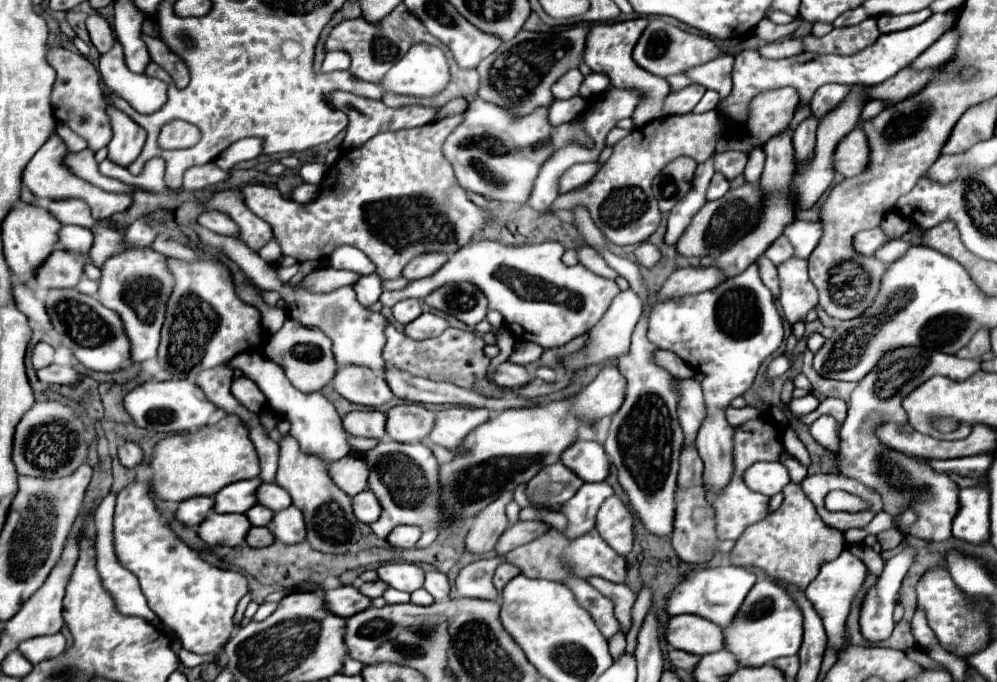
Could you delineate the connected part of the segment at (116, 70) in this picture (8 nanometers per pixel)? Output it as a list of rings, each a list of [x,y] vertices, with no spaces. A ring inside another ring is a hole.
[[[115,42],[111,52],[101,56],[99,72],[103,84],[127,100],[139,114],[153,114],[167,102],[167,84],[157,78],[131,72],[125,64],[119,42]]]

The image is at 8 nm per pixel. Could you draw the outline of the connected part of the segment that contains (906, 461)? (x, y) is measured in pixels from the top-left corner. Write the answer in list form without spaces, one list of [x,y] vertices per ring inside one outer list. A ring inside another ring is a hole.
[[[903,346],[889,350],[883,354],[877,366],[857,382],[857,388],[851,394],[847,420],[841,426],[841,454],[837,456],[839,470],[849,474],[849,478],[857,478],[865,486],[877,490],[883,496],[883,510],[895,518],[895,526],[899,528],[899,514],[905,508],[915,508],[919,520],[909,528],[907,534],[915,538],[923,538],[929,542],[943,542],[951,538],[951,522],[953,514],[957,514],[957,484],[947,474],[937,474],[935,470],[925,468],[917,460],[907,454],[895,452],[885,444],[877,442],[873,428],[881,422],[907,422],[907,414],[901,408],[901,400],[913,392],[917,386],[927,382],[933,376],[947,376],[951,380],[965,380],[981,368],[977,360],[959,358],[953,354],[927,350],[921,346]]]

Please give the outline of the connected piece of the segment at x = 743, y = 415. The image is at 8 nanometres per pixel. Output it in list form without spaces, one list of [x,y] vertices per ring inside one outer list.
[[[728,406],[725,416],[731,426],[737,427],[749,420],[762,418],[763,413],[752,406],[746,406],[740,409]]]

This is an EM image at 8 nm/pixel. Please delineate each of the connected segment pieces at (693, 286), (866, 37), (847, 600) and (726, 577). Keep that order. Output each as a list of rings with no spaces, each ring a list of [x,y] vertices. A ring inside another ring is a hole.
[[[687,266],[675,270],[661,292],[657,294],[657,300],[671,298],[677,294],[695,294],[701,290],[711,290],[717,284],[723,282],[723,272],[717,266]]]
[[[867,18],[855,26],[843,26],[833,28],[823,38],[805,36],[805,50],[817,52],[817,54],[855,54],[857,50],[863,50],[865,46],[871,46],[879,38],[877,20]]]
[[[845,544],[845,550],[835,560],[823,562],[821,568],[819,568],[817,578],[805,590],[805,596],[809,598],[809,602],[813,602],[815,610],[819,612],[819,616],[823,620],[823,626],[827,630],[827,644],[833,646],[835,650],[841,650],[841,646],[845,646],[845,636],[843,636],[845,618],[847,618],[847,614],[851,610],[855,594],[859,592],[859,588],[861,588],[861,584],[863,584],[863,580],[867,576],[865,564],[855,554],[851,554],[849,548],[851,546]]]
[[[717,566],[717,568],[705,568],[691,572],[687,580],[683,580],[667,598],[667,612],[671,616],[677,614],[701,614],[709,618],[711,622],[717,622],[719,626],[729,626],[733,618],[737,616],[745,596],[757,582],[757,576],[745,568],[737,566]]]

